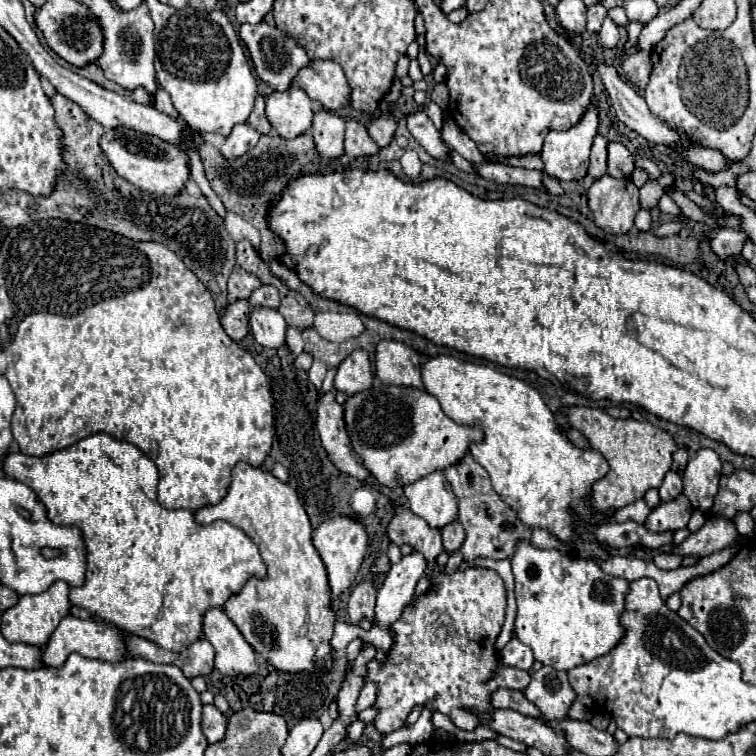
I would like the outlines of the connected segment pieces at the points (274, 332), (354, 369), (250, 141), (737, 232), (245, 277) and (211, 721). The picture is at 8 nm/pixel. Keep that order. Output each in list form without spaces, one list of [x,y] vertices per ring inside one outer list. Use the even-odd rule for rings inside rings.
[[[252,307],[250,333],[262,347],[280,347],[286,337],[286,321],[276,309]]]
[[[358,349],[340,363],[334,379],[334,387],[338,391],[344,391],[346,395],[356,395],[360,391],[370,389],[372,381],[374,381],[374,373],[372,373],[370,355],[368,351]]]
[[[238,123],[234,129],[232,129],[232,133],[226,137],[226,141],[224,141],[224,145],[222,145],[222,155],[226,157],[226,159],[232,159],[232,157],[240,157],[240,155],[244,155],[248,149],[252,149],[256,143],[258,143],[258,139],[262,137],[262,133],[260,131],[256,131],[256,129],[252,129],[248,123]]]
[[[724,227],[724,229],[718,229],[718,231],[710,233],[712,251],[718,257],[728,257],[728,255],[734,255],[736,257],[736,255],[740,255],[742,245],[744,245],[746,239],[748,239],[748,235],[742,229]]]
[[[234,271],[232,277],[228,279],[228,301],[248,299],[256,287],[260,287],[260,281],[254,275],[244,271]]]
[[[204,705],[204,713],[202,713],[202,729],[204,735],[210,743],[222,741],[224,733],[228,729],[228,715],[220,713],[216,709],[216,705]]]

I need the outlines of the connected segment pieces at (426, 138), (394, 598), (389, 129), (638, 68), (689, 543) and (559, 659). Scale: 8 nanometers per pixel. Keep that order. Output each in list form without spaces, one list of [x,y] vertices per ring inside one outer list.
[[[418,109],[408,115],[408,131],[414,135],[414,139],[436,159],[448,161],[448,147],[444,145],[440,131],[432,125],[426,111]]]
[[[412,551],[410,555],[404,555],[396,565],[392,565],[384,585],[378,591],[376,625],[388,629],[402,615],[402,609],[410,603],[424,569],[426,561],[420,557],[420,551]]]
[[[384,113],[382,117],[374,119],[372,125],[368,127],[370,137],[372,137],[380,147],[386,147],[386,145],[392,141],[394,131],[396,131],[396,121],[392,119],[390,113]]]
[[[634,51],[632,55],[624,57],[622,63],[622,75],[628,83],[632,83],[638,89],[646,89],[652,73],[652,61],[648,51]]]
[[[708,515],[704,527],[692,533],[688,539],[684,539],[680,545],[676,545],[674,551],[680,555],[706,557],[734,545],[736,537],[738,531],[730,519],[720,515]]]
[[[520,539],[516,543],[516,551],[510,557],[514,581],[516,581],[516,637],[534,651],[534,659],[542,665],[550,665],[554,669],[570,671],[578,665],[594,661],[610,653],[624,637],[624,625],[620,621],[626,609],[626,595],[630,583],[622,577],[612,577],[600,569],[590,559],[576,559],[558,549],[538,549],[528,539]]]

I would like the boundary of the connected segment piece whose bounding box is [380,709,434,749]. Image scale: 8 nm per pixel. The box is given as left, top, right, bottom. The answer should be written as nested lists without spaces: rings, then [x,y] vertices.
[[[422,709],[422,713],[420,713],[420,717],[418,717],[416,723],[406,725],[406,727],[394,731],[394,733],[384,735],[382,741],[380,741],[380,747],[382,749],[390,749],[390,747],[400,745],[400,743],[408,743],[408,745],[414,747],[414,745],[420,745],[420,743],[428,741],[430,735],[432,735],[432,731],[434,731],[432,713],[428,709]]]

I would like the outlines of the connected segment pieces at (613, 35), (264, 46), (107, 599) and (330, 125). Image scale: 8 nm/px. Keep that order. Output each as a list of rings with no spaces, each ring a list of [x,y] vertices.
[[[606,17],[604,23],[602,23],[602,29],[600,29],[600,41],[604,47],[616,47],[618,41],[620,41],[620,33],[618,33],[618,27],[616,23]]]
[[[260,21],[256,25],[242,25],[240,27],[240,39],[244,41],[246,49],[250,51],[254,69],[258,73],[258,77],[272,89],[272,91],[280,91],[280,89],[290,89],[296,81],[296,73],[300,73],[300,69],[304,65],[310,65],[312,59],[308,57],[308,51],[300,45],[300,41],[296,41],[296,37],[286,35],[284,31],[276,29],[274,25],[268,25],[266,21]]]
[[[106,433],[90,435],[66,449],[46,457],[30,457],[10,453],[4,471],[12,479],[26,483],[46,507],[46,515],[54,525],[78,527],[84,535],[88,551],[88,567],[84,587],[70,589],[72,605],[84,607],[92,615],[116,625],[118,629],[144,637],[166,651],[180,653],[202,637],[202,621],[208,609],[222,609],[228,597],[240,593],[250,577],[264,579],[266,565],[256,543],[228,521],[200,525],[192,511],[168,511],[156,501],[158,469],[134,445],[116,441]]]
[[[316,109],[312,135],[316,141],[316,149],[322,157],[340,157],[344,153],[344,119],[332,111]]]

